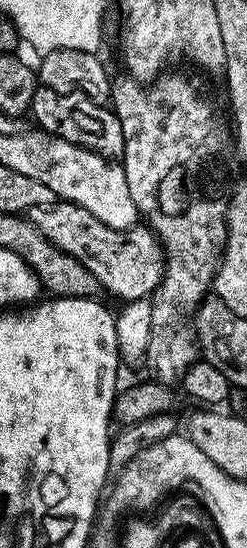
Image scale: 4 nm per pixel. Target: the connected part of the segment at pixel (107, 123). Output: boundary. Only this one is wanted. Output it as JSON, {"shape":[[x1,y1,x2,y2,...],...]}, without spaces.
{"shape":[[39,85,32,96,29,113,39,127,53,138,63,138,77,146,88,148,111,160,121,159,124,152,124,132,120,120,109,105,96,104,83,94,61,94,52,88]]}

